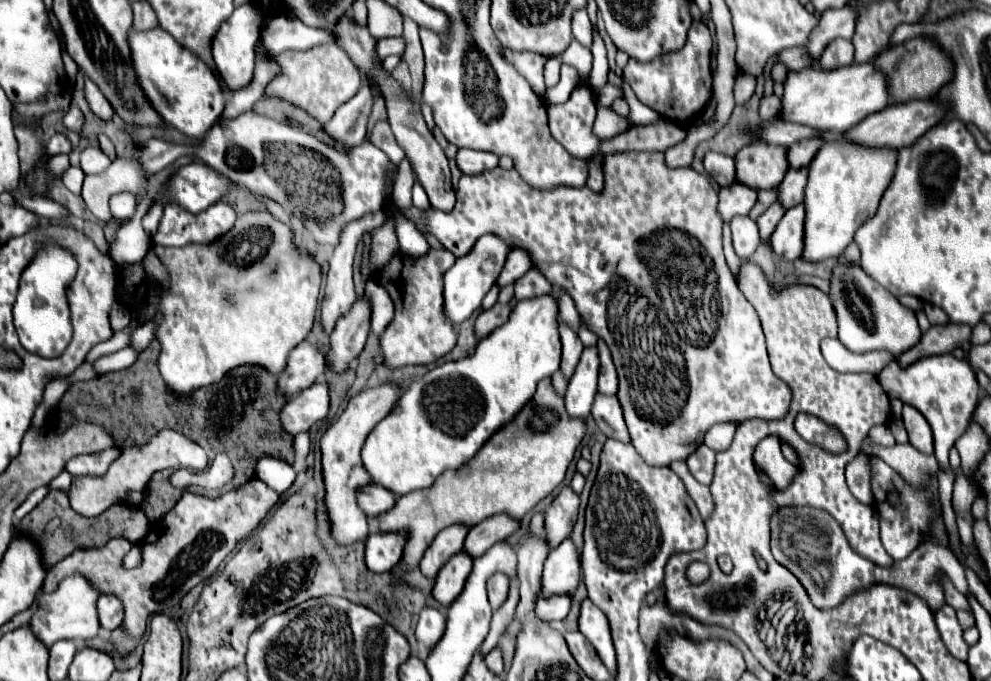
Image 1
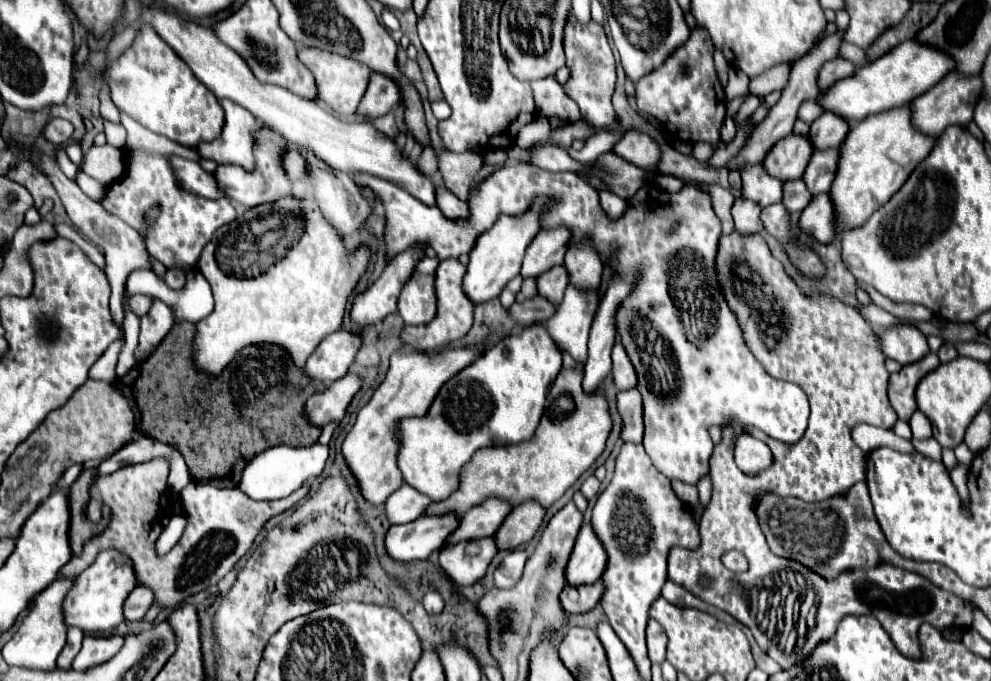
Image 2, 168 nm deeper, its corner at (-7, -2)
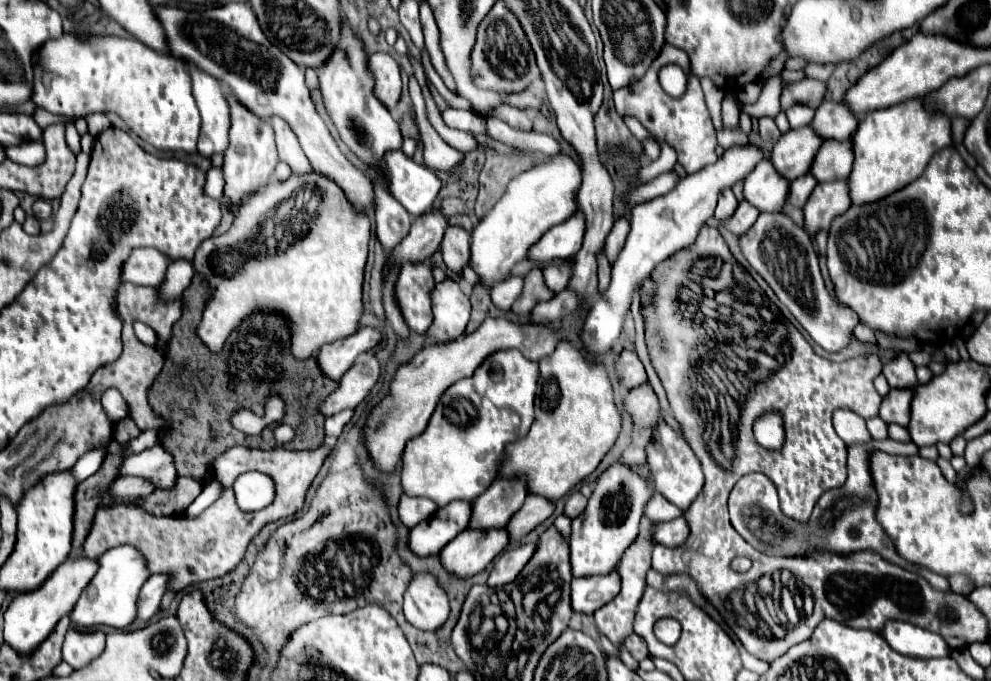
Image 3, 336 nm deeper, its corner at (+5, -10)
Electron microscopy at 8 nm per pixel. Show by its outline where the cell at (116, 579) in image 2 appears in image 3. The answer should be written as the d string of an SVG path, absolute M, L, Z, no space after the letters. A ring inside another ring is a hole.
M117 546L113 550L107 550L99 558L99 570L93 582L89 582L89 586L83 590L77 606L69 614L73 624L83 630L95 630L99 626L127 628L137 618L139 590L147 582L147 578L147 560L135 546Z

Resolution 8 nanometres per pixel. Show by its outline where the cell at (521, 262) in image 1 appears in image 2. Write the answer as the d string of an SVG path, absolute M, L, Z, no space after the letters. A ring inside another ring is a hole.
M555 228L547 232L539 232L533 242L527 246L521 276L523 278L537 278L539 274L547 272L549 268L563 264L563 256L567 252L569 230Z

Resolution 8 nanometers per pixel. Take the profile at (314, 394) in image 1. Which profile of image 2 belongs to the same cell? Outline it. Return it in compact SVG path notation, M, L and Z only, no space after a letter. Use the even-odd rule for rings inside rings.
M345 374L343 378L335 380L325 392L313 394L303 408L305 418L317 426L323 428L335 420L341 420L345 416L345 408L349 406L351 398L361 388L361 380L355 374Z

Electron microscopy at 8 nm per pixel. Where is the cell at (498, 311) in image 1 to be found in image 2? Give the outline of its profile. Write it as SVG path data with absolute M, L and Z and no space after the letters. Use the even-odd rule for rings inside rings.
M533 296L533 298L529 298L529 300L525 300L523 304L513 304L511 308L509 308L509 316L515 320L515 322L519 322L519 324L523 324L523 326L529 326L529 324L533 324L533 322L545 322L549 316L553 316L553 312L555 312L555 304L549 304L549 300L545 300L545 298L541 298L541 296Z

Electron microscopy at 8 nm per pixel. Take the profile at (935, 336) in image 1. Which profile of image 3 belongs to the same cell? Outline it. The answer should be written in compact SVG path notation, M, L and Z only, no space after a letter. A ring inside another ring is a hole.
M891 390L881 402L879 418L887 424L895 422L899 426L907 426L909 424L911 398L913 398L911 390Z

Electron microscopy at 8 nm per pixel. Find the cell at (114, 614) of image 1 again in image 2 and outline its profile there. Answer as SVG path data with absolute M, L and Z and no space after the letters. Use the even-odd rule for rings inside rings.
M137 586L135 590L131 590L129 596L125 598L125 604L123 604L123 618L125 618L125 622L141 620L151 604L153 604L153 592L149 588Z

